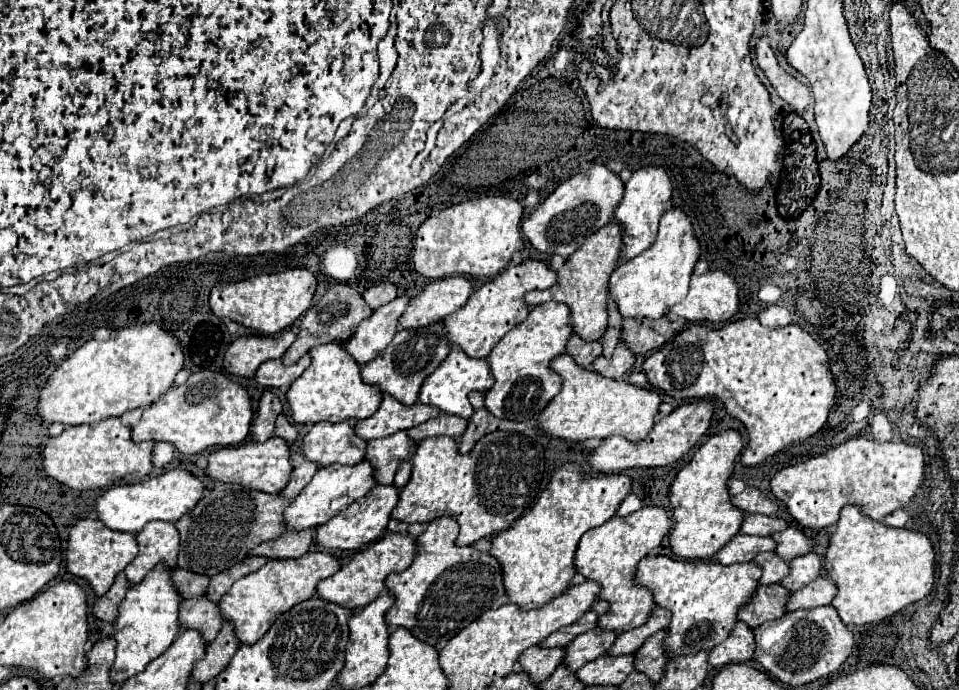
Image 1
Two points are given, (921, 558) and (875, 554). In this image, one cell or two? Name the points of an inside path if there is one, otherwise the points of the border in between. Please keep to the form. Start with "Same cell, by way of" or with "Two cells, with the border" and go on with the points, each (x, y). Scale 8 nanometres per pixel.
Same cell, by way of (903, 563), (889, 556)

